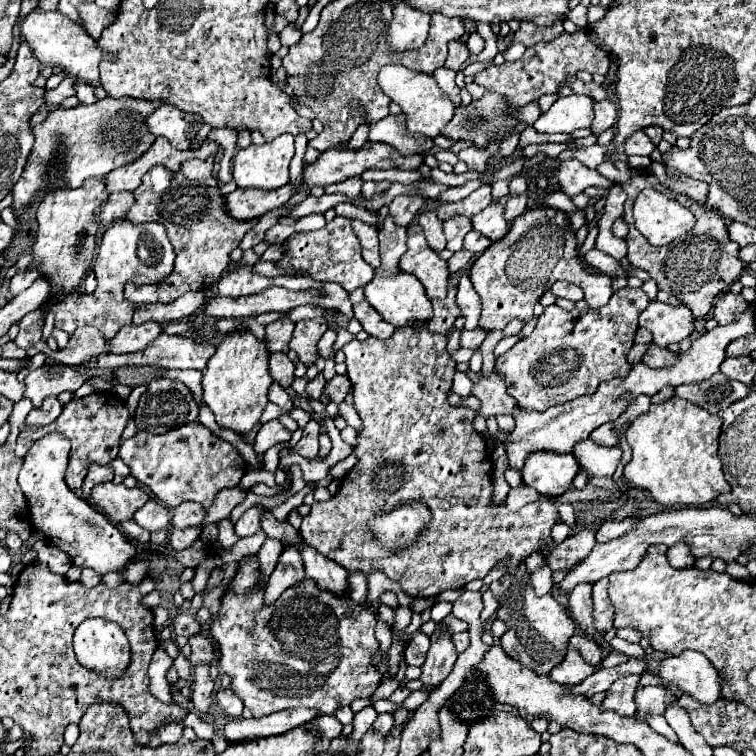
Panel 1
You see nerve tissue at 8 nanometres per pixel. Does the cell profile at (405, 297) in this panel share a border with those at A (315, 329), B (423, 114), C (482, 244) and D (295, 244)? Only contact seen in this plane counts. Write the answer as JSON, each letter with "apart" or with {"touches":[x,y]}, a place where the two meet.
{"A":"apart","B":"apart","C":"apart","D":{"touches":[371,279]}}

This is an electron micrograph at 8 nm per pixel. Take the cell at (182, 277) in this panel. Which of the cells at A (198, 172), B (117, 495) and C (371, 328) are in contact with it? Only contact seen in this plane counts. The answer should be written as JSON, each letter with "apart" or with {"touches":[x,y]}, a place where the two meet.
{"A":{"touches":[196,180]},"B":"apart","C":"apart"}

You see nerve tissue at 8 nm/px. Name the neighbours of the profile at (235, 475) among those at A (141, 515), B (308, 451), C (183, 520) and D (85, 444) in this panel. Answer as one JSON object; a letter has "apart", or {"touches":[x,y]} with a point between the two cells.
{"A":{"touches":[164,504]},"B":"apart","C":{"touches":[191,501]},"D":{"touches":[117,446]}}

